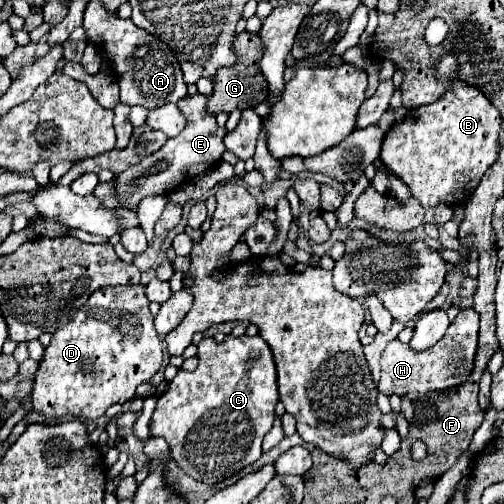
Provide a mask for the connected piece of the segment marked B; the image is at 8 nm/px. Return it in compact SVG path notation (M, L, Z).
M446 52L436 66L436 78L440 78L448 86L446 92L436 102L420 106L418 110L410 112L400 124L394 124L386 132L384 144L380 150L382 164L410 188L412 196L424 208L432 208L438 204L454 206L454 204L466 202L468 196L480 183L486 168L494 162L498 154L498 110L476 86L470 86L464 80L452 78L456 70L458 70L456 54Z

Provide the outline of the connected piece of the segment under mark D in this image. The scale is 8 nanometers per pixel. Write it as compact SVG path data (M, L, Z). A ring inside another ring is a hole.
M144 284L98 288L84 308L80 308L64 328L52 334L52 342L38 364L32 388L32 404L38 414L46 418L66 418L66 414L70 414L84 422L94 422L104 416L108 406L132 400L138 384L148 382L158 372L162 364L162 346L154 330L154 318L150 314L150 302L144 288Z

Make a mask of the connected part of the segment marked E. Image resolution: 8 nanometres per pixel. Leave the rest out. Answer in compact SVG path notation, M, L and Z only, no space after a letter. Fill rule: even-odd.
M198 92L194 96L184 96L178 102L178 108L186 118L186 126L180 132L180 136L170 138L160 148L160 154L154 154L154 158L158 158L156 160L158 164L156 166L146 164L144 168L142 168L142 164L136 164L136 166L130 166L124 172L116 174L114 184L116 184L116 196L120 200L120 206L126 206L128 210L136 210L136 206L142 198L154 196L154 194L166 194L168 190L174 190L174 188L190 182L194 176L202 174L204 170L208 170L210 166L220 162L220 158L224 154L222 138L226 134L226 128L218 126L216 118L206 112L206 98Z

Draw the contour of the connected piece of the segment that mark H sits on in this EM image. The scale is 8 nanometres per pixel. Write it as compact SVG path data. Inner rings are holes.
M472 308L460 310L456 320L450 324L448 332L430 350L424 350L424 352L414 352L408 344L392 340L380 358L382 378L378 382L378 390L386 396L390 394L400 396L400 394L412 394L412 392L446 390L466 382L468 372L472 372L474 354L476 354L478 320L480 316Z

